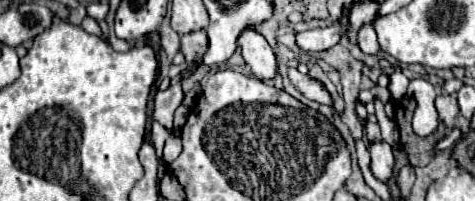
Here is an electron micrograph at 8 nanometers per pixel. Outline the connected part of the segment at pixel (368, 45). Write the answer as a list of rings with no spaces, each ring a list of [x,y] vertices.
[[[363,24],[359,28],[359,34],[357,34],[357,44],[359,48],[365,52],[365,54],[377,54],[379,52],[379,42],[377,42],[377,36],[375,36],[375,30],[371,24]]]

